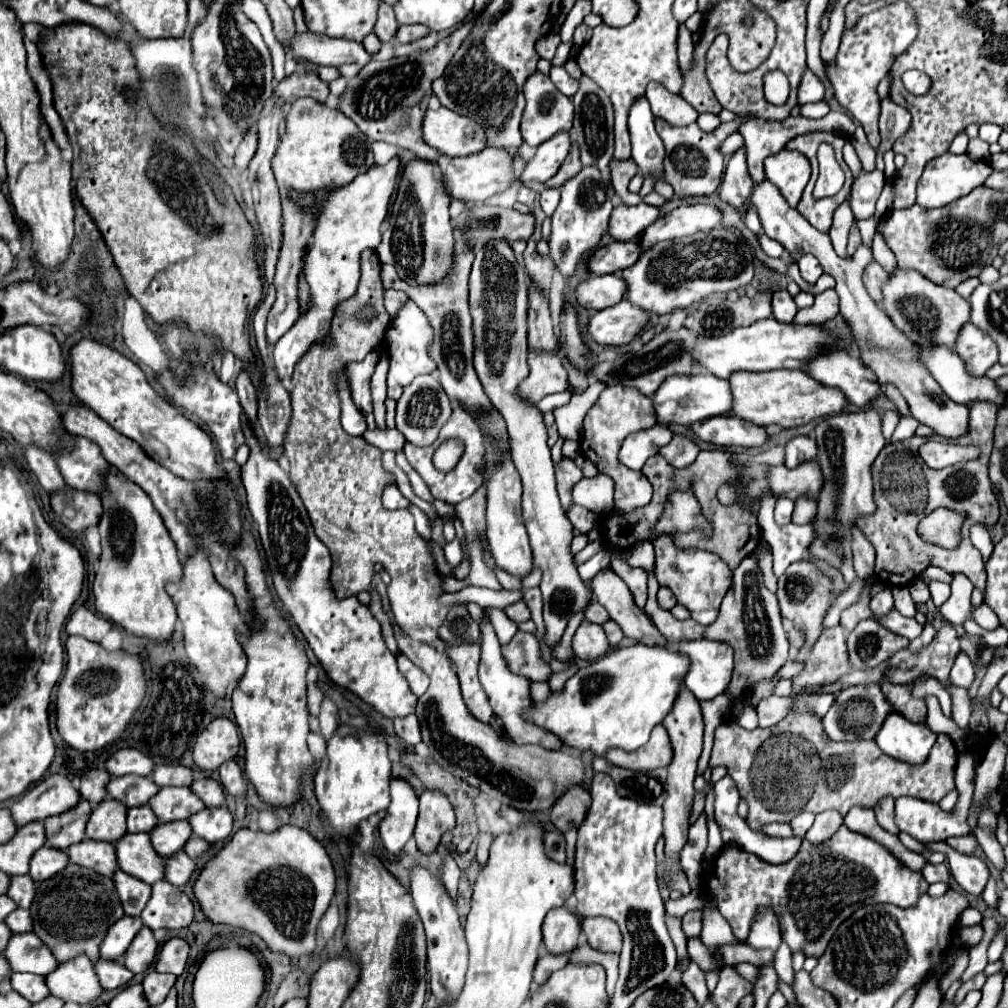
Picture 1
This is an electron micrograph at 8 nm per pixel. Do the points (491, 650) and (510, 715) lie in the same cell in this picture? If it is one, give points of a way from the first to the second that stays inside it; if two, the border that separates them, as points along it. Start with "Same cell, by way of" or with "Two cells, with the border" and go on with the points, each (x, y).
Same cell, by way of (500, 683)

